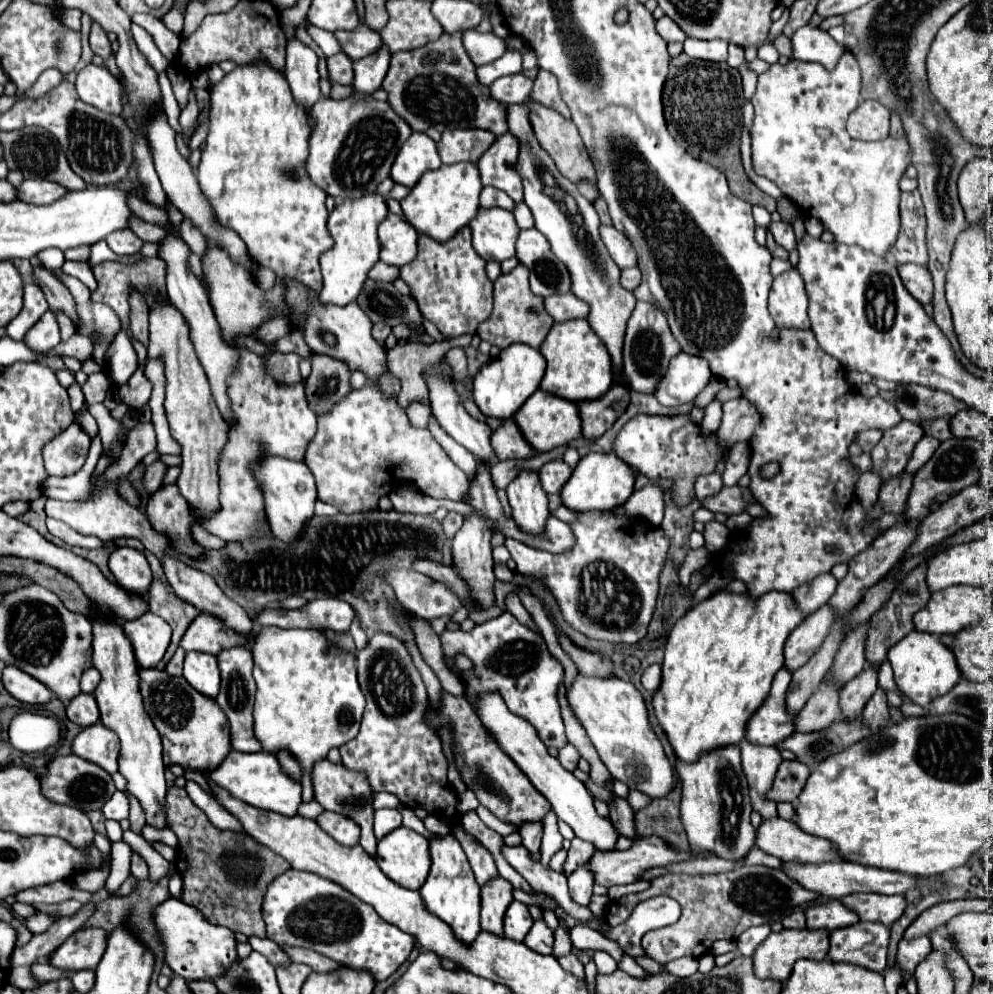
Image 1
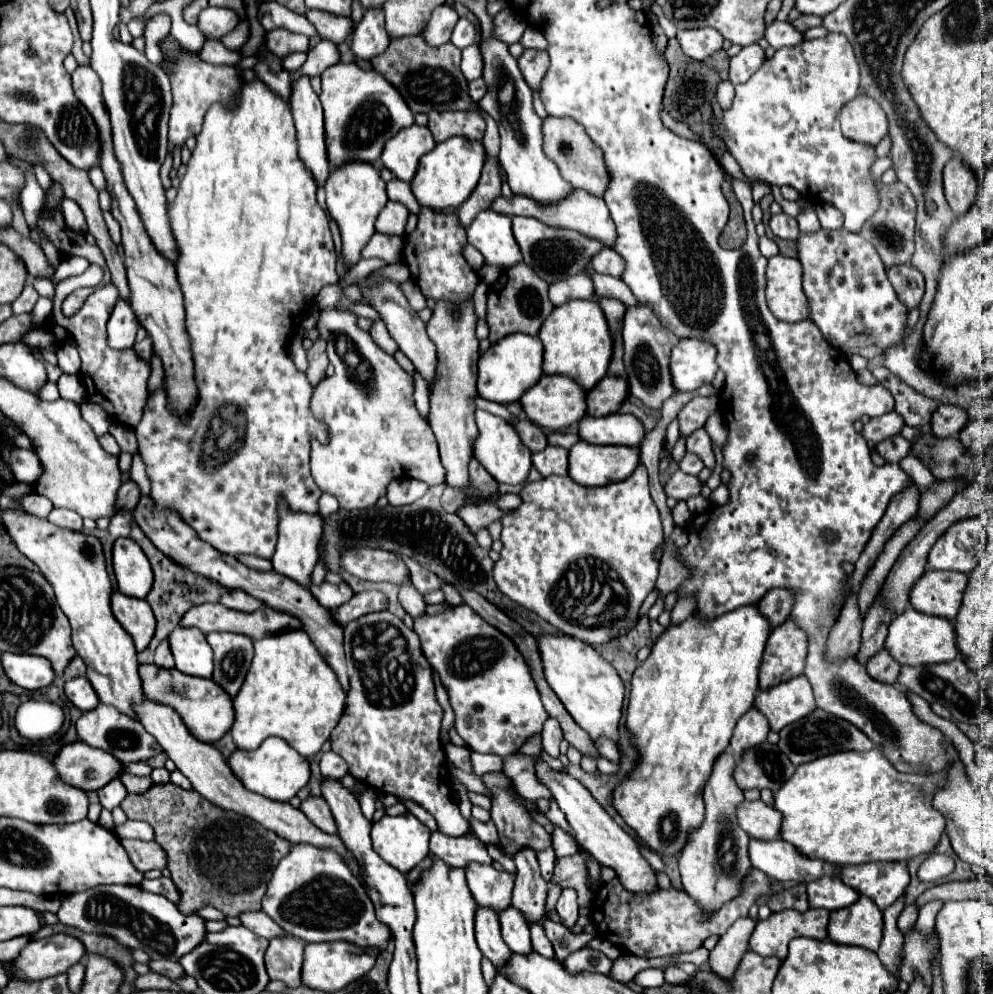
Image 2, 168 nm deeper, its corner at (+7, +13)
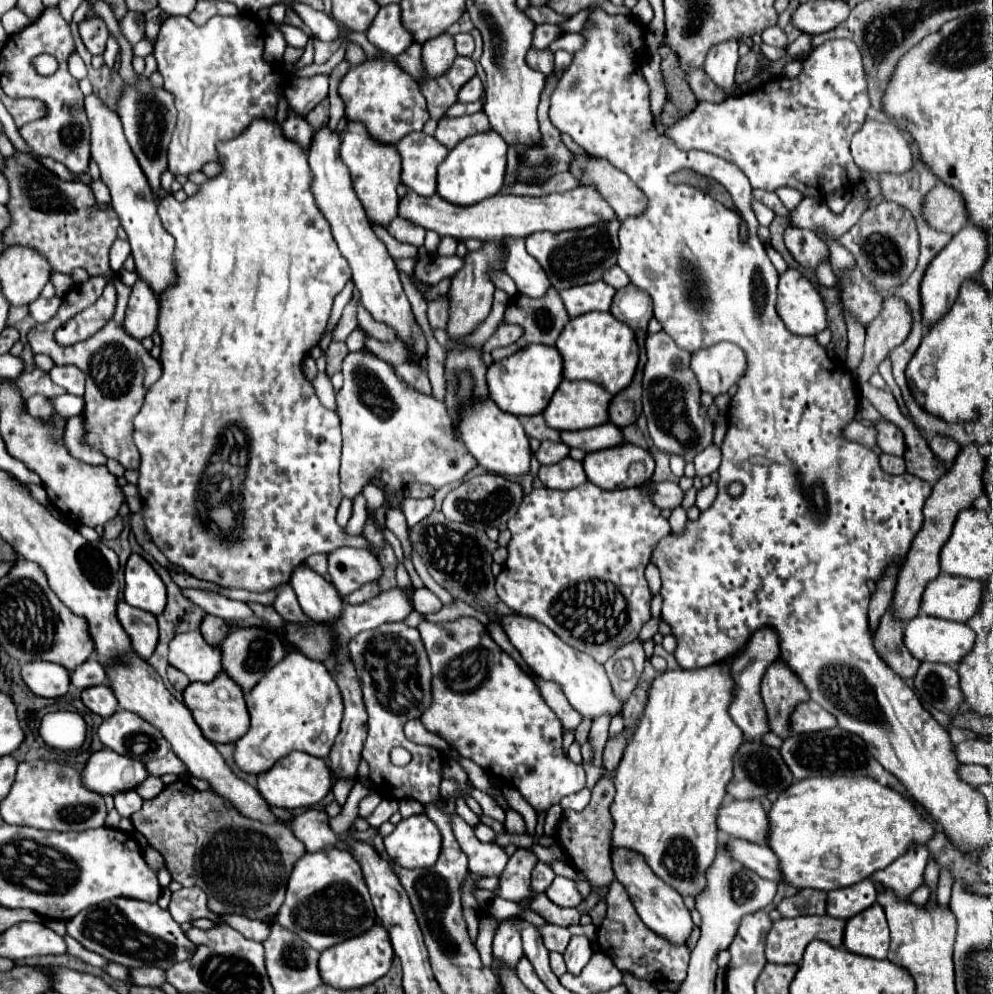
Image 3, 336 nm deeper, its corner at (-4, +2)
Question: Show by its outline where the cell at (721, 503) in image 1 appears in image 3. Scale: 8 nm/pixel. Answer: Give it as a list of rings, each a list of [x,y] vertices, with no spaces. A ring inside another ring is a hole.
[[[662,481],[662,483],[650,483],[648,487],[650,499],[658,509],[674,509],[682,503],[684,491],[678,487],[678,483]]]

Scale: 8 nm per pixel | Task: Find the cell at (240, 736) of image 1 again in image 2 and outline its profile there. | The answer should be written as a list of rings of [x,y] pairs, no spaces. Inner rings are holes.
[[[213,632],[207,636],[207,642],[213,648],[213,680],[235,698],[251,666],[253,640],[243,634]]]

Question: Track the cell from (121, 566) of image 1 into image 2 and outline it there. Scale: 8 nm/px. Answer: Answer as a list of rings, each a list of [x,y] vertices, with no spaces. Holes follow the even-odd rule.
[[[117,538],[113,544],[113,570],[119,592],[145,598],[153,584],[153,572],[141,546],[131,538]]]

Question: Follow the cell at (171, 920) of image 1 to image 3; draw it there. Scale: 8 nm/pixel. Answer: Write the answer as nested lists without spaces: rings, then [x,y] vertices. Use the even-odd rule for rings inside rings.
[[[110,899],[80,911],[74,919],[66,921],[68,935],[74,937],[88,951],[102,955],[108,961],[116,961],[128,969],[132,967],[162,967],[168,969],[176,961],[184,961],[194,953],[194,945],[188,941],[180,925],[172,919],[170,911],[160,909],[156,903],[144,903],[138,899]]]

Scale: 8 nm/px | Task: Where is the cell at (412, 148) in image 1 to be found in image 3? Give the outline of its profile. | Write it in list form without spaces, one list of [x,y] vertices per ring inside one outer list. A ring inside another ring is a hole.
[[[410,133],[398,141],[402,157],[402,183],[422,197],[436,193],[436,167],[448,155],[448,149],[434,137]]]

